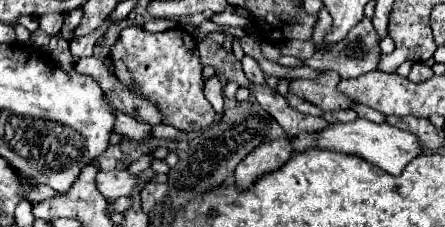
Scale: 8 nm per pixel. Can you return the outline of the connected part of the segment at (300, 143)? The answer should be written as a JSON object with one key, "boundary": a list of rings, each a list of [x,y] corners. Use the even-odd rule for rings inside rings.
{"boundary":[[[362,118],[348,122],[348,124],[332,124],[330,128],[326,128],[320,134],[312,134],[312,136],[300,134],[300,136],[292,138],[292,146],[298,152],[308,150],[308,148],[320,148],[320,150],[334,148],[336,152],[350,152],[350,154],[356,154],[356,156],[376,164],[378,168],[382,168],[388,174],[400,174],[408,162],[412,162],[416,156],[420,156],[424,152],[424,148],[420,146],[420,142],[416,140],[416,136],[412,132],[390,126],[386,122],[374,124],[374,122],[362,120]]]}

